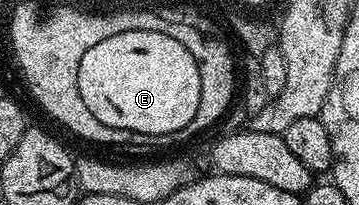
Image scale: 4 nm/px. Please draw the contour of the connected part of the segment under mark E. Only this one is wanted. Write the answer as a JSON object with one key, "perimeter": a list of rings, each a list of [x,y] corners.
{"perimeter":[[[163,29],[118,33],[104,41],[104,59],[96,59],[95,49],[86,49],[81,64],[78,65],[78,89],[91,113],[103,124],[117,129],[130,129],[140,136],[144,134],[170,134],[180,130],[198,113],[200,104],[200,78],[198,65],[190,57],[190,49],[182,41],[174,41]]]}

